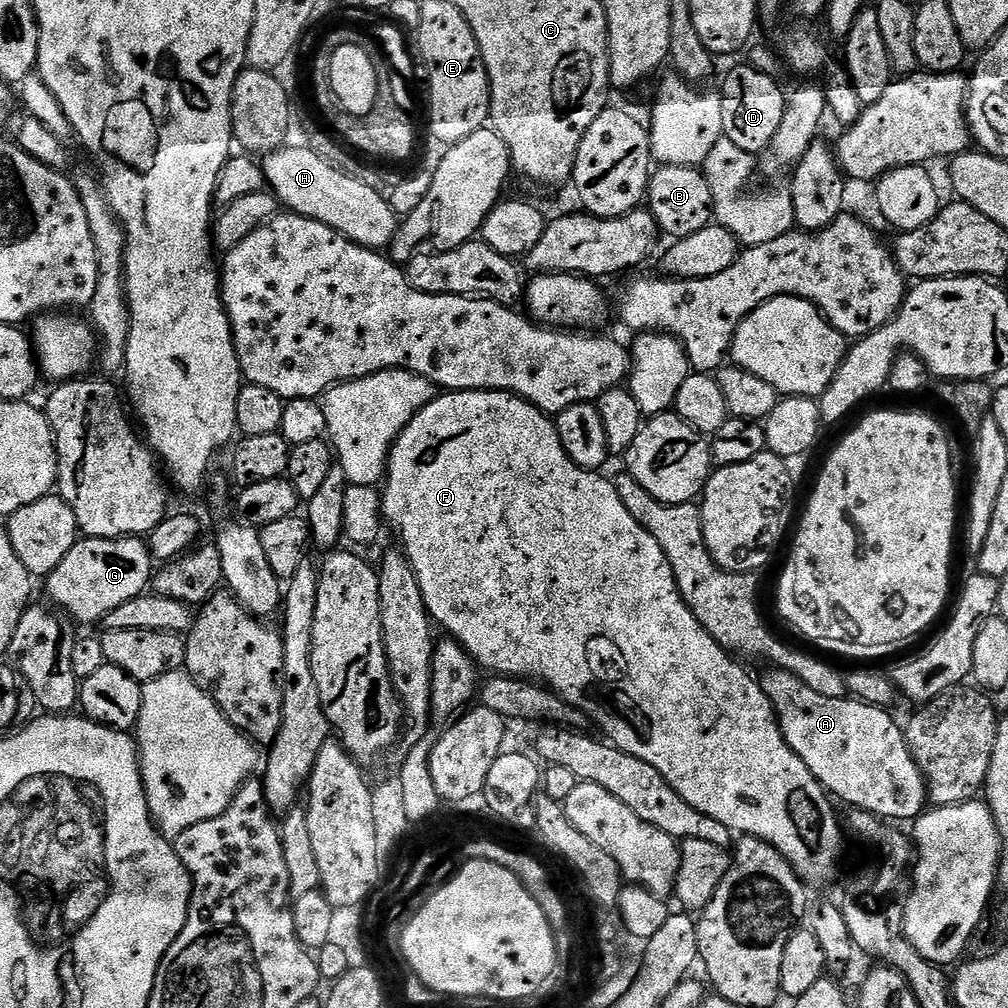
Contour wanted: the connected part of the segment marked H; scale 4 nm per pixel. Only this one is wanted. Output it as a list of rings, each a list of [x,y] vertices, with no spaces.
[[[281,146],[275,152],[267,153],[262,167],[267,187],[276,193],[277,200],[289,213],[322,222],[363,248],[384,250],[391,245],[398,217],[381,189],[358,182],[358,178],[336,168],[329,160],[323,160],[307,146],[288,147]]]

